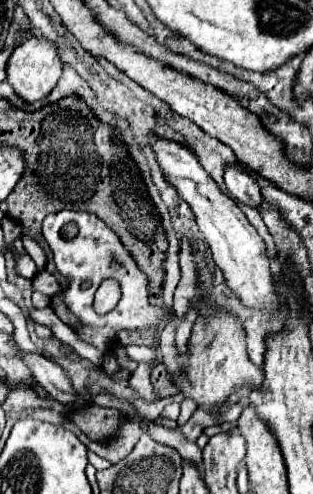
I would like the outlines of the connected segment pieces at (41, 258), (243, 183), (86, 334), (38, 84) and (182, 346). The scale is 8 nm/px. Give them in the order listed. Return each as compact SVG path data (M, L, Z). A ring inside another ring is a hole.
M23 237L23 247L25 247L27 255L35 261L37 269L39 269L39 271L45 269L45 251L43 251L33 239L29 239L29 237Z
M225 167L223 181L227 185L227 191L235 199L239 199L239 201L243 201L243 203L247 203L251 207L257 207L261 203L261 189L259 189L257 181L245 169Z
M59 211L53 215L47 215L43 221L43 237L49 243L49 247L53 249L55 255L55 265L57 271L61 275L65 275L69 279L69 287L65 289L63 297L65 303L69 305L69 309L81 319L83 329L77 331L77 335L87 341L93 343L97 349L107 351L107 341L111 337L117 335L119 329L143 329L143 327L157 327L161 321L161 315L165 311L165 305L151 305L149 303L149 289L147 289L147 277L137 269L133 257L129 255L129 251L121 245L119 237L95 215L87 213L87 211ZM69 221L75 221L79 225L79 233L75 239L63 239L59 235L61 227ZM113 277L119 281L121 285L121 303L115 307L115 311L107 313L107 315L97 315L93 311L93 295L97 291L97 287L101 285L103 279ZM89 281L91 287L89 289L81 289L81 285Z
M29 37L29 41L23 41L11 55L7 63L7 81L15 87L15 91L27 101L39 101L51 93L51 89L57 85L59 77L63 73L63 61L59 57L57 45L53 41L45 41L43 37Z
M189 311L189 315L177 327L177 351L179 353L185 353L187 351L187 339L191 335L191 327L193 327L195 319L197 319L195 311Z

